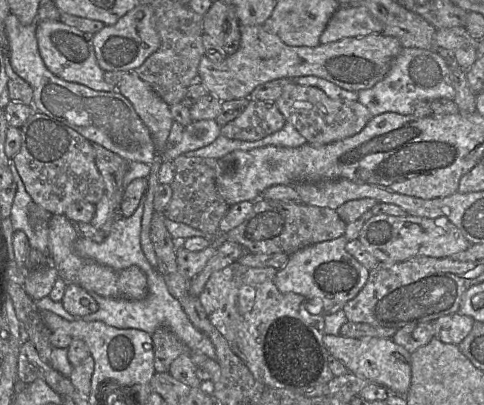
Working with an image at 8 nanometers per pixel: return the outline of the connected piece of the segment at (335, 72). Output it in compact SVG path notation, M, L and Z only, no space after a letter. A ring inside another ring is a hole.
M240 25L238 50L226 55L221 62L212 62L203 56L198 66L198 79L219 100L247 98L258 85L275 79L294 79L317 76L348 91L370 89L390 71L394 59L402 49L400 42L382 33L373 33L316 47L286 45L277 35L258 25Z

